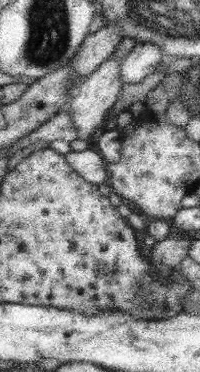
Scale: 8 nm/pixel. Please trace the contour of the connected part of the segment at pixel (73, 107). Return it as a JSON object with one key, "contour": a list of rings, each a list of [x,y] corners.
{"contour":[[[113,54],[93,76],[85,80],[85,84],[76,90],[69,104],[65,106],[64,110],[74,118],[75,124],[79,128],[81,140],[88,142],[97,130],[106,129],[105,116],[119,102],[119,96],[121,96],[123,86],[125,86],[123,78],[121,78],[123,63],[125,63],[124,58],[121,58],[119,54]]]}

